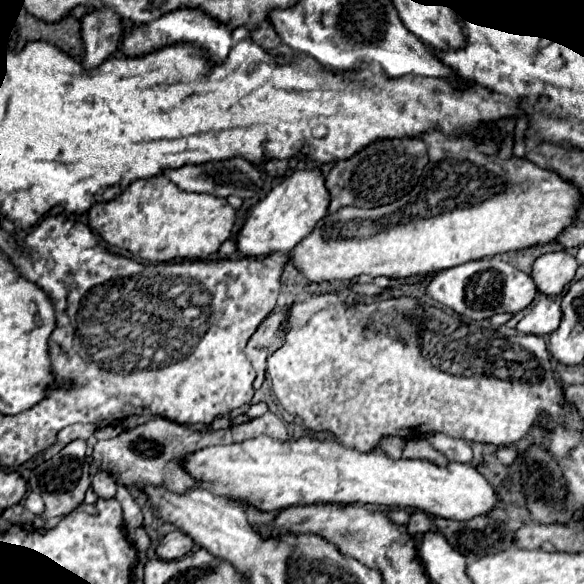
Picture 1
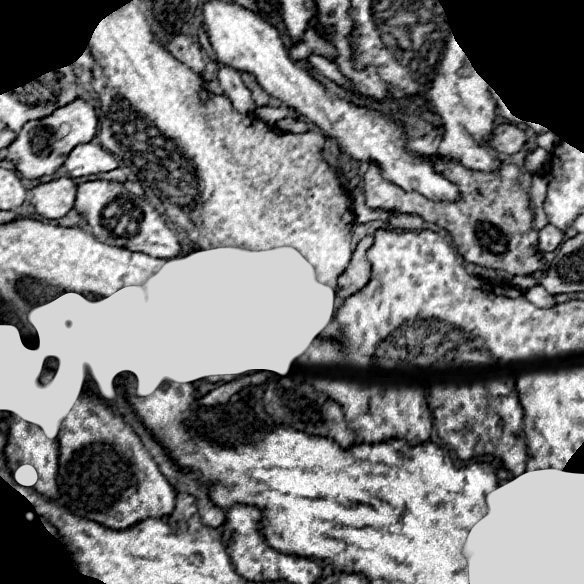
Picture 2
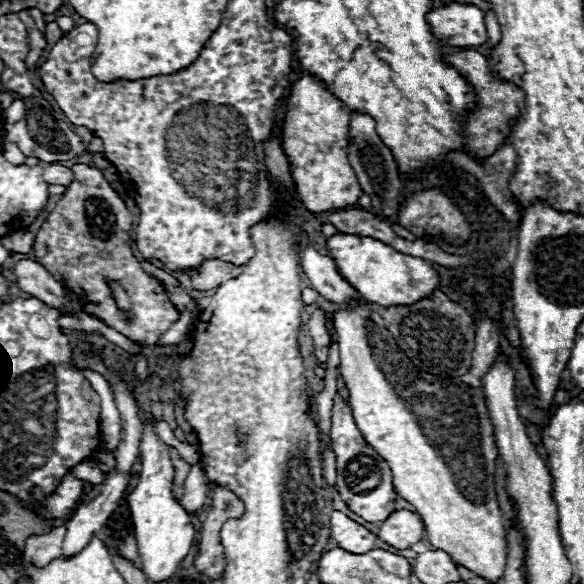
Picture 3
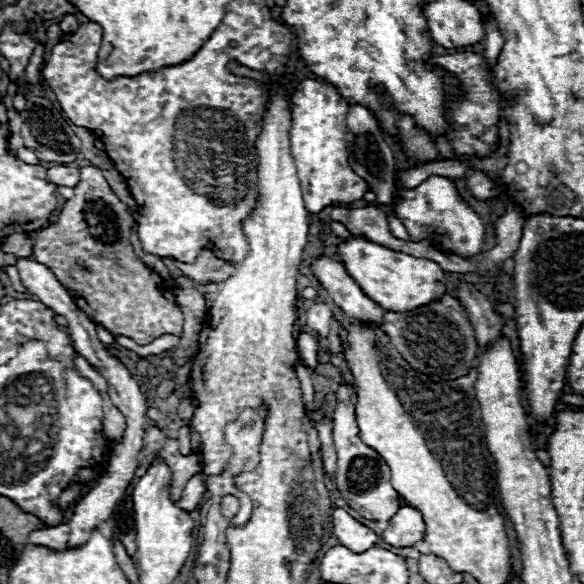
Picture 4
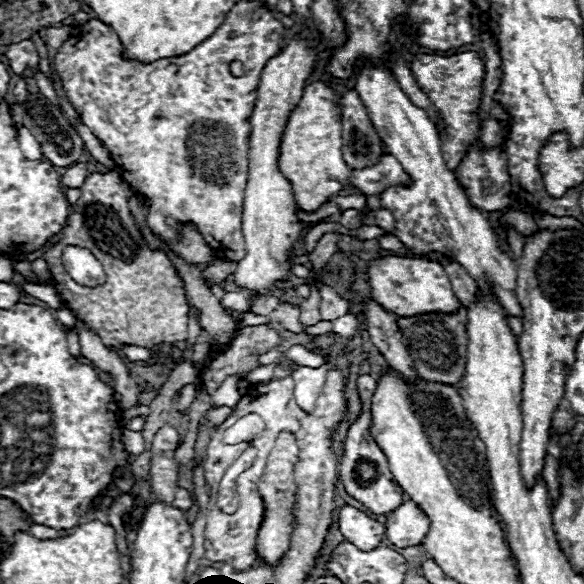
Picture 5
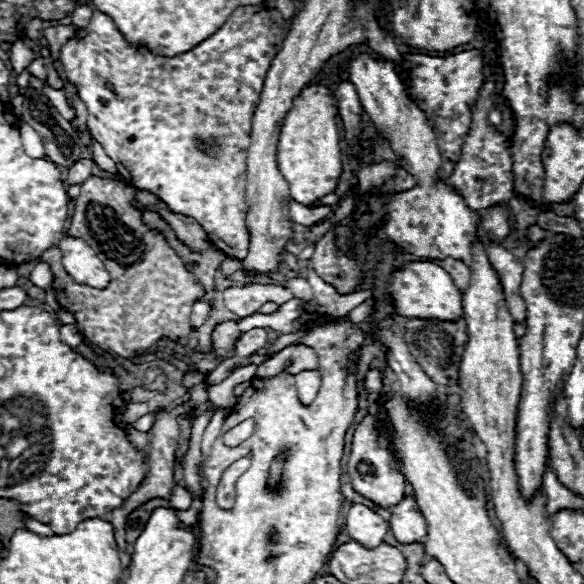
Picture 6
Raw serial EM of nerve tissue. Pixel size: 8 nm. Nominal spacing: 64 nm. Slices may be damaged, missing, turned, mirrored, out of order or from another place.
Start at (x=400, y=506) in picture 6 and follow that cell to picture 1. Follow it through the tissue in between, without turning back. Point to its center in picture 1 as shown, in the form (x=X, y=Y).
(x=552, y=271)

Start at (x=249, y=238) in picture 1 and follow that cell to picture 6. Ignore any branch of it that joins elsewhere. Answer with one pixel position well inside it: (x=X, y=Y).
(x=421, y=290)

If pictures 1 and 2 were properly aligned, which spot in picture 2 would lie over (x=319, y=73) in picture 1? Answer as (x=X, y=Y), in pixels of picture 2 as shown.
(x=161, y=451)

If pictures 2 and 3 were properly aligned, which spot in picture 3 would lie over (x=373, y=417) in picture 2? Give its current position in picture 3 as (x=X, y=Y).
(x=333, y=122)

